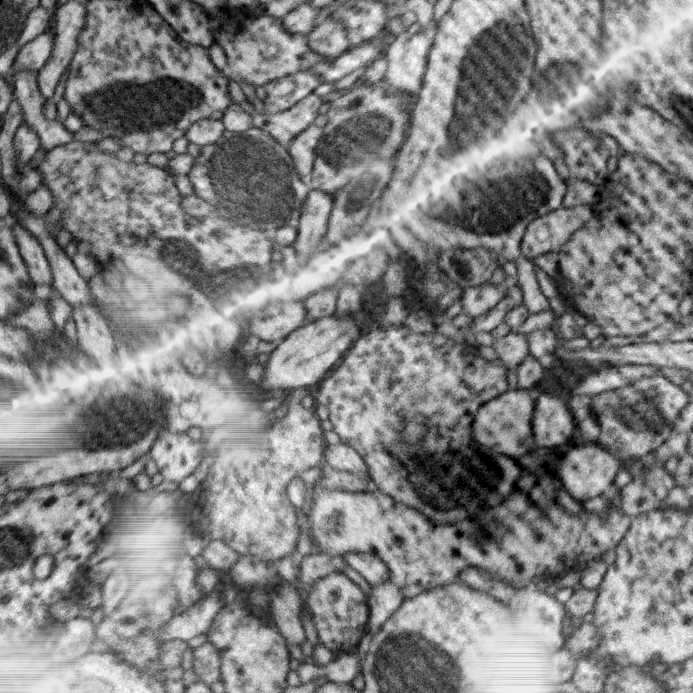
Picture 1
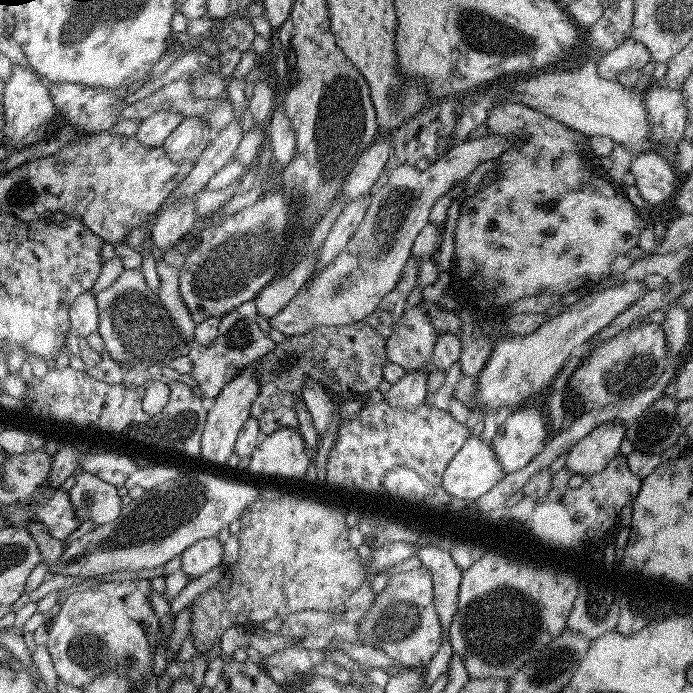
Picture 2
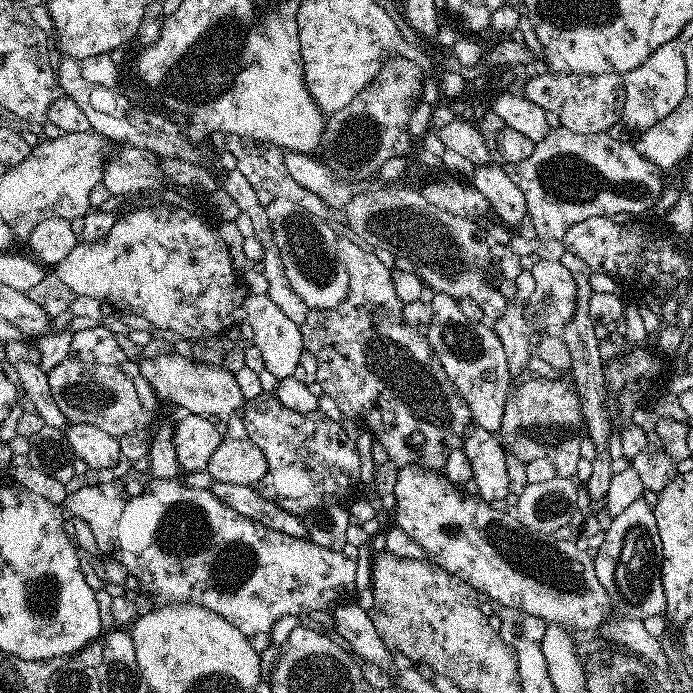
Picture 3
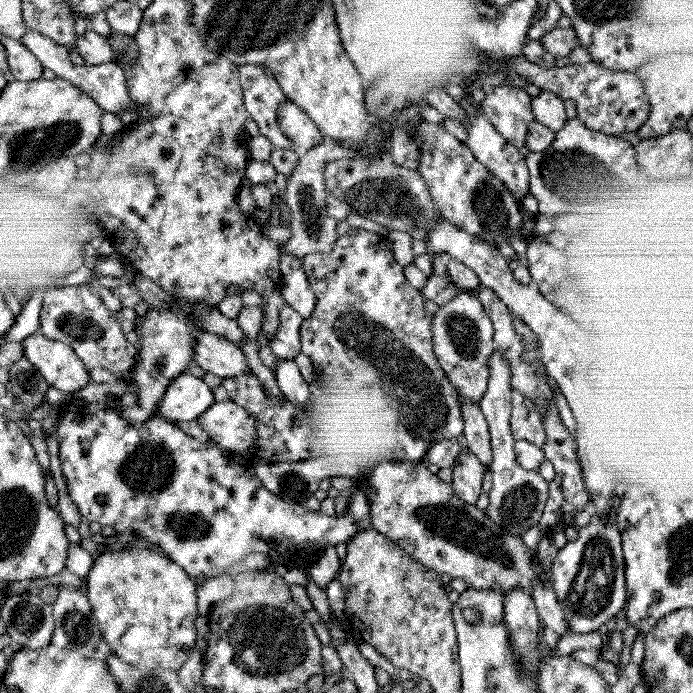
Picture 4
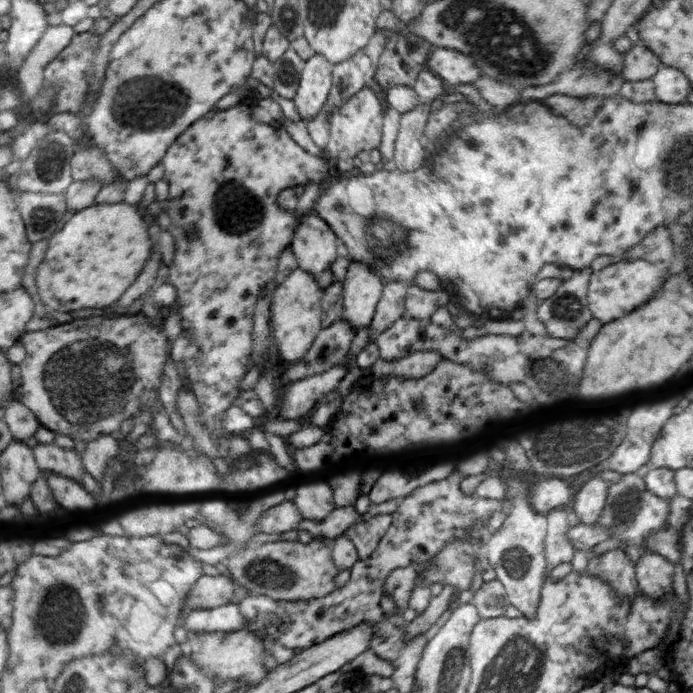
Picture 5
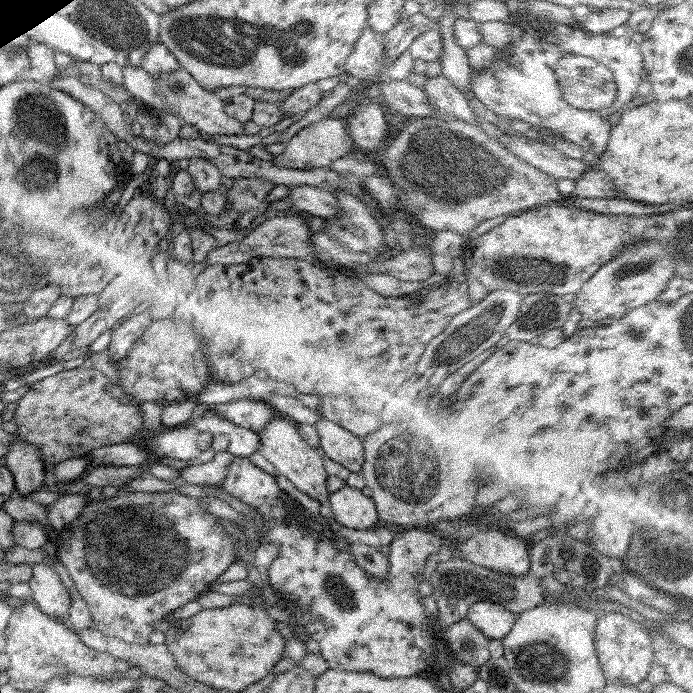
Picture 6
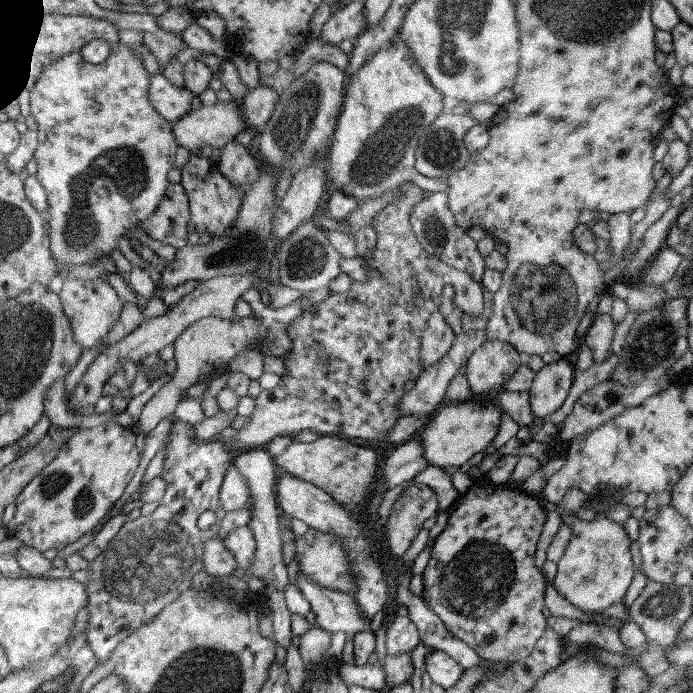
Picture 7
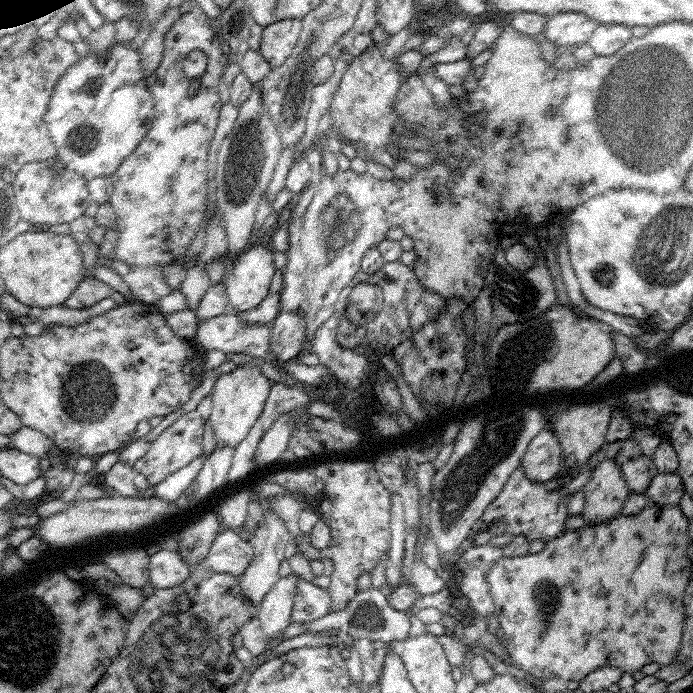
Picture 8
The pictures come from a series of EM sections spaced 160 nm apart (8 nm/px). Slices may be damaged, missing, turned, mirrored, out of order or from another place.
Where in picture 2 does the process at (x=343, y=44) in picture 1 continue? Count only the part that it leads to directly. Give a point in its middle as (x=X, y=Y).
(x=187, y=142)

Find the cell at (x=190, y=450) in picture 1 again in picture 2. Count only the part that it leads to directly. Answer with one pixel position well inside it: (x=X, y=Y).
(x=202, y=556)

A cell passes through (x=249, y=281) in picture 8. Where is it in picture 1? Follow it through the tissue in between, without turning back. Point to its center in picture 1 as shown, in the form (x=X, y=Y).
(x=552, y=426)

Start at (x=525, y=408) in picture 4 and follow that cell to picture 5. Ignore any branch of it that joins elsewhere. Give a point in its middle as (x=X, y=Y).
(x=365, y=535)

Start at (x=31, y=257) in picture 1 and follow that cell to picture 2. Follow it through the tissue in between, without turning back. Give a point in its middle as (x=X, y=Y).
(x=19, y=441)

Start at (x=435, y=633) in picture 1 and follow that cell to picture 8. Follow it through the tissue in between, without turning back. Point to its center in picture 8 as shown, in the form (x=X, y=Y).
(x=39, y=270)

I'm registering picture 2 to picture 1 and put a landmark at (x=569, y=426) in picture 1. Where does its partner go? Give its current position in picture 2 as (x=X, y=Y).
(x=551, y=432)

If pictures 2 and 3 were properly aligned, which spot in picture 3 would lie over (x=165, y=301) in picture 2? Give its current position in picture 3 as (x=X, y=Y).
(x=515, y=289)

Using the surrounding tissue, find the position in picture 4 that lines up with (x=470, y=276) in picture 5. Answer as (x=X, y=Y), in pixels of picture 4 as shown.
(x=241, y=258)

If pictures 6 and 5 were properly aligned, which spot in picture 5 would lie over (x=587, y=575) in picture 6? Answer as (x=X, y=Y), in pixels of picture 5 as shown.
(x=402, y=43)

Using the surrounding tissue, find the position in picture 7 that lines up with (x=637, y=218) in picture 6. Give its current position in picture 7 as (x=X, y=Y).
(x=402, y=13)

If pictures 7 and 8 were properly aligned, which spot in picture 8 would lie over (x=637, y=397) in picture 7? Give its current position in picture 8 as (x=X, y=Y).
(x=216, y=176)

